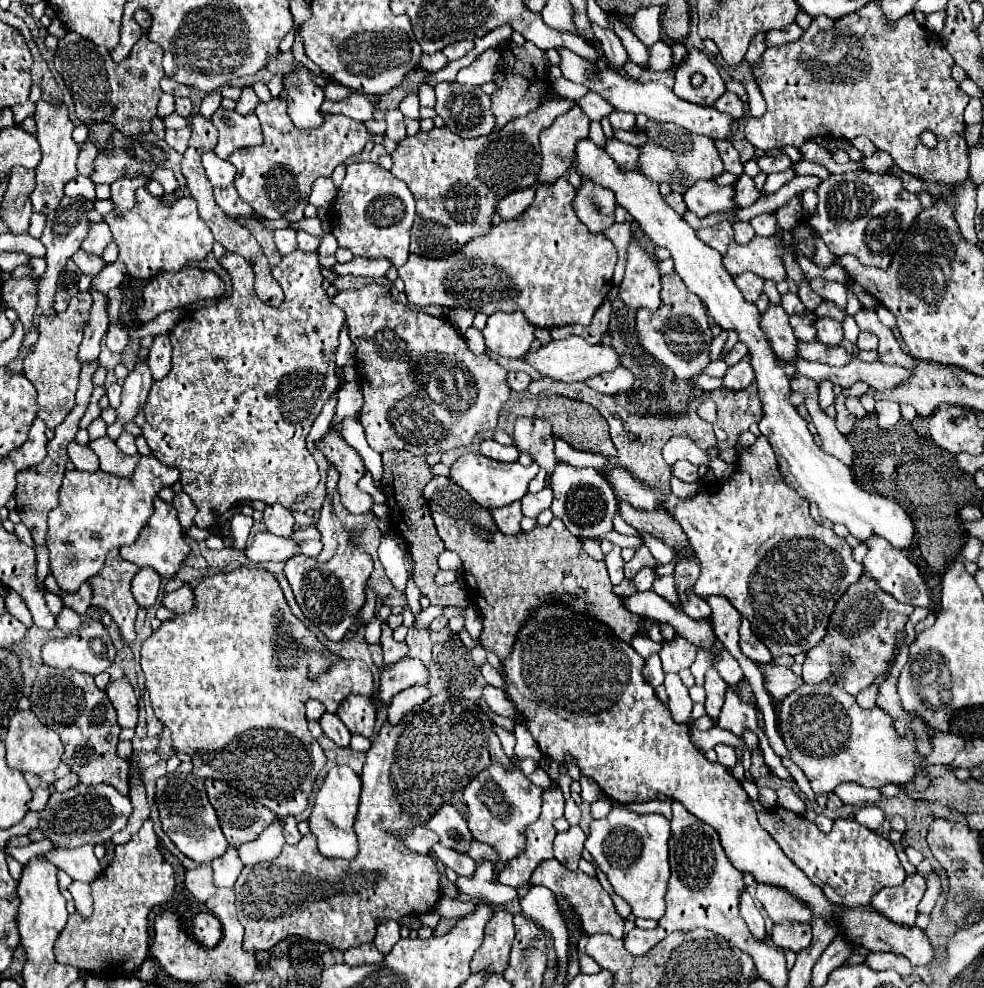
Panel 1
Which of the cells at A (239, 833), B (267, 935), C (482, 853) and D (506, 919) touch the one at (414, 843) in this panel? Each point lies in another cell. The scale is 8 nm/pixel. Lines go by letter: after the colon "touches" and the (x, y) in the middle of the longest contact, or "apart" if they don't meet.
A: apart
B: touches (410, 848)
C: apart
D: apart

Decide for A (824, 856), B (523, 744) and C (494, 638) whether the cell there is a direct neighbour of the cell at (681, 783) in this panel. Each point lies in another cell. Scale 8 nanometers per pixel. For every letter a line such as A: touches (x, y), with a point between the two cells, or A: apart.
A: touches (802, 870)
B: touches (531, 736)
C: touches (574, 613)

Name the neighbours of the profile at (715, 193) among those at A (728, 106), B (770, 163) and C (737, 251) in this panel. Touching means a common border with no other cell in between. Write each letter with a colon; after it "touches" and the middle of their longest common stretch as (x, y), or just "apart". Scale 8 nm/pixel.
A: apart
B: apart
C: apart

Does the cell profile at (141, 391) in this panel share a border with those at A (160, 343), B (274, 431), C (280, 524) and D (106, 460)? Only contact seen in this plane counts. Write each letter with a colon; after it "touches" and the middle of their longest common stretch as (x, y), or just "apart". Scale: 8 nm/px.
A: touches (149, 370)
B: touches (148, 394)
C: apart
D: touches (110, 438)

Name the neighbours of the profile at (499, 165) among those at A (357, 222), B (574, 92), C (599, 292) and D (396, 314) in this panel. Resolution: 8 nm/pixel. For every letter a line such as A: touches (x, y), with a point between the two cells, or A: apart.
A: touches (414, 206)
B: touches (569, 98)
C: touches (454, 250)
D: apart

